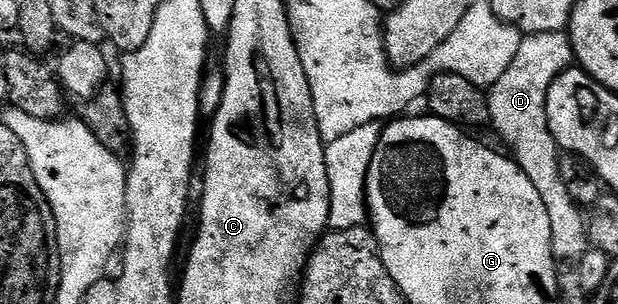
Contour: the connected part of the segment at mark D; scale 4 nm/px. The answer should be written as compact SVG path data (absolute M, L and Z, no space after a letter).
M567 31L525 35L518 46L518 55L514 57L514 62L510 62L510 70L506 70L506 74L502 74L502 78L498 78L498 82L494 82L494 86L486 92L492 119L491 131L496 131L504 139L505 146L503 147L516 161L516 165L524 171L526 178L534 182L538 194L542 194L542 202L546 202L546 214L550 214L552 255L560 262L579 261L580 257L590 248L586 216L580 213L583 211L572 201L563 180L560 179L561 153L557 149L556 139L550 134L550 122L546 118L546 98L550 86L567 68L573 67L573 64L572 37Z

